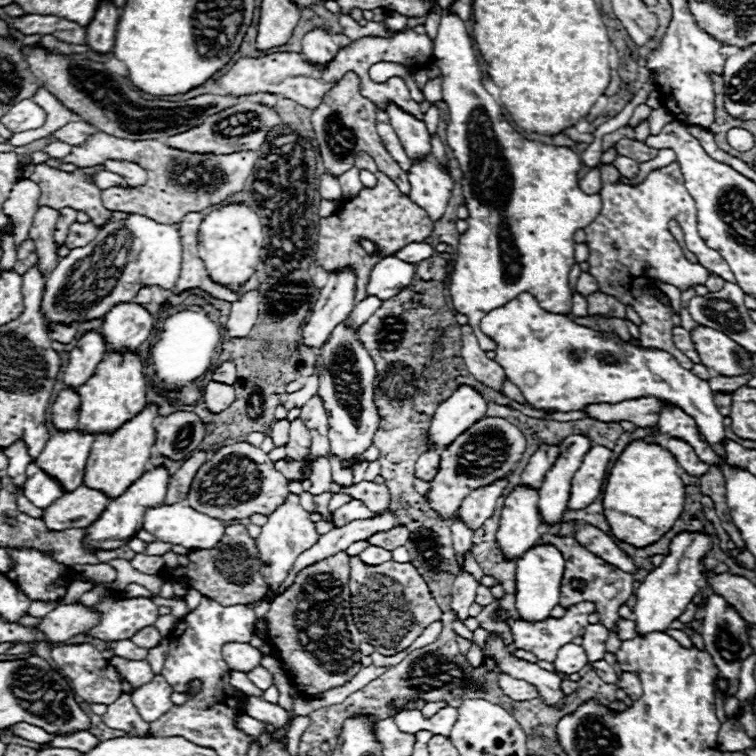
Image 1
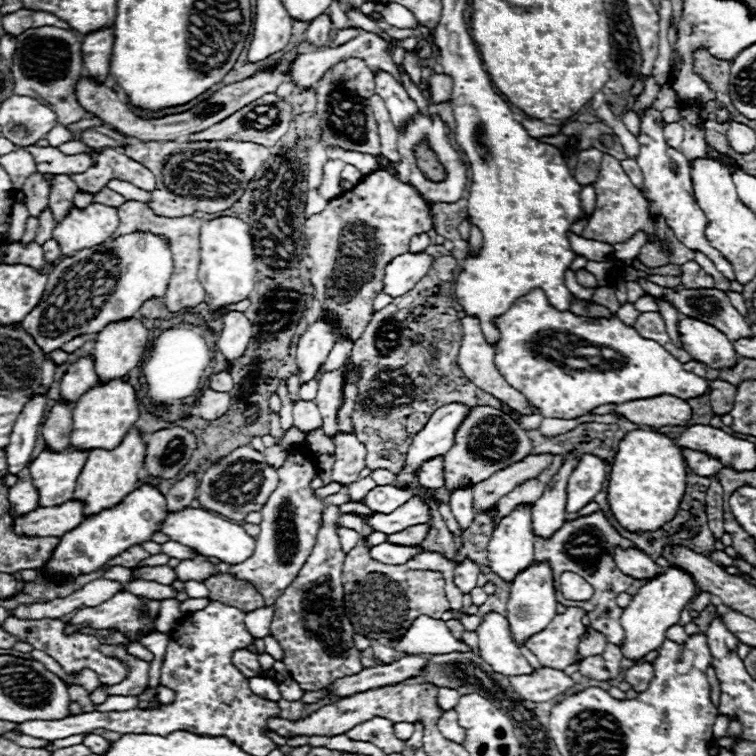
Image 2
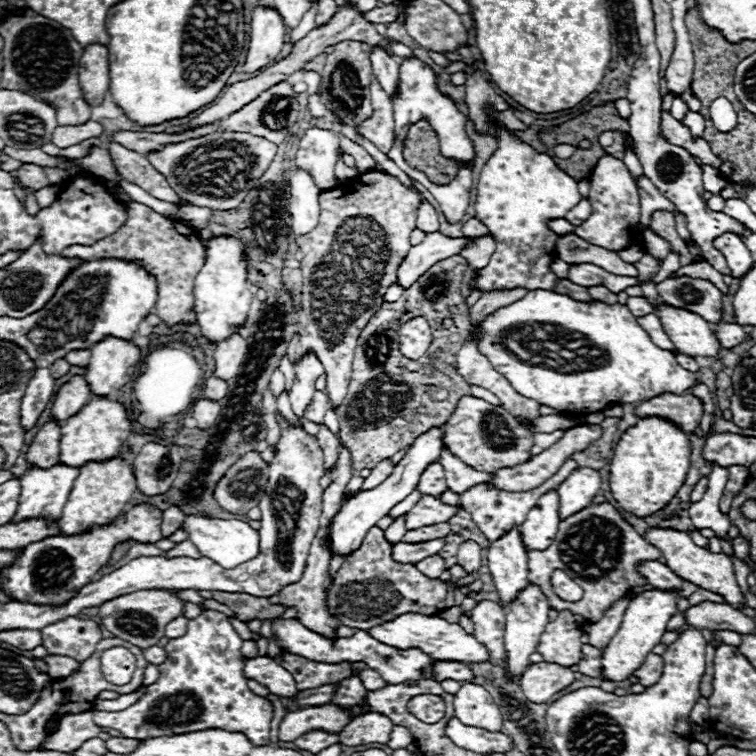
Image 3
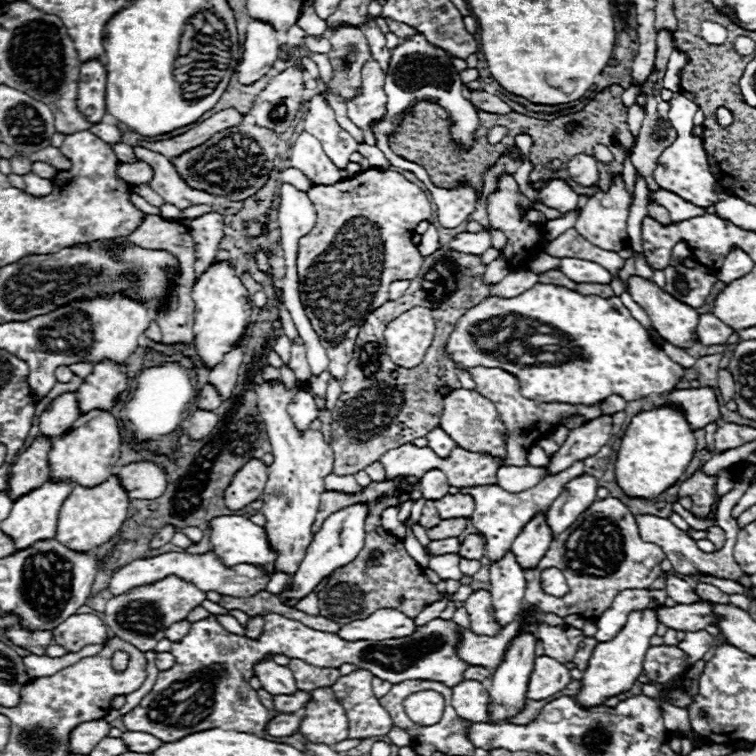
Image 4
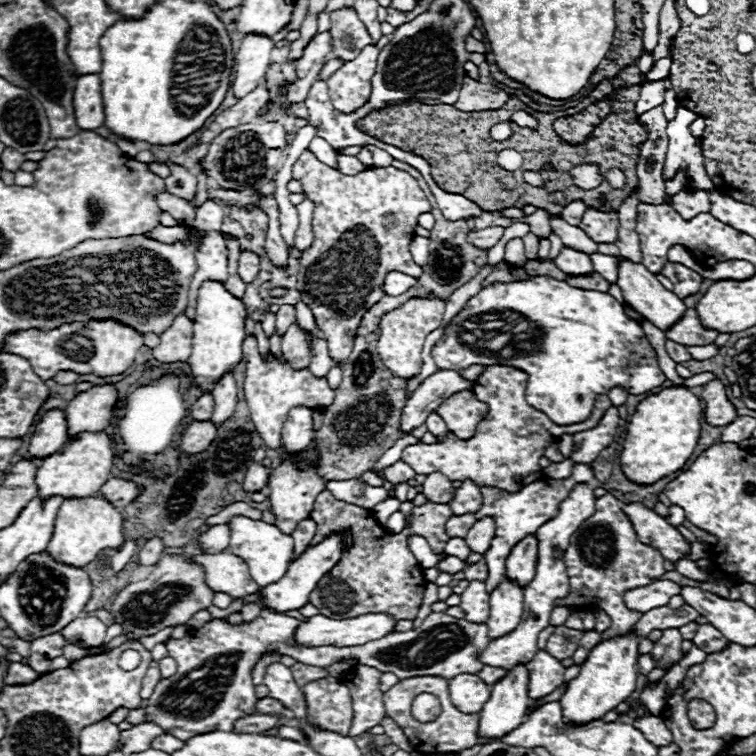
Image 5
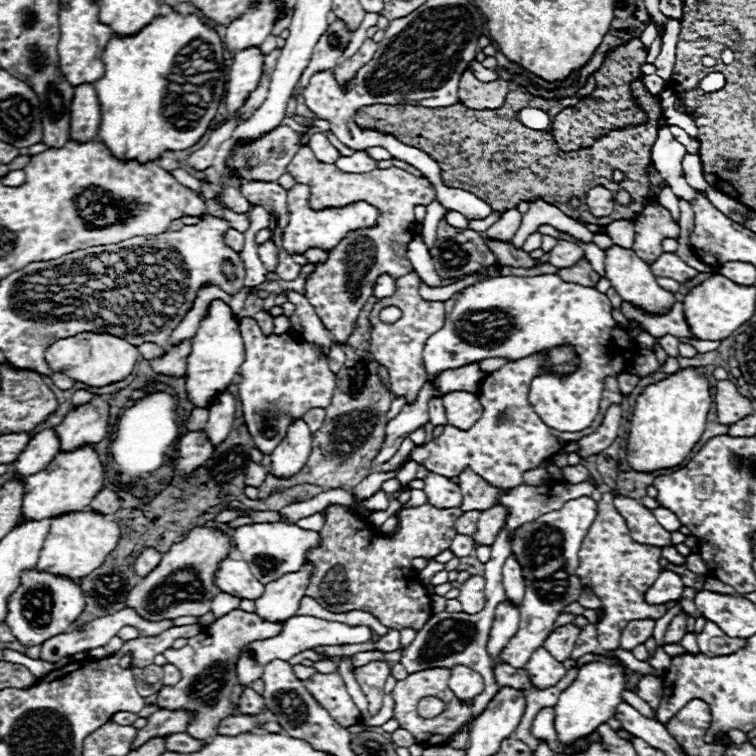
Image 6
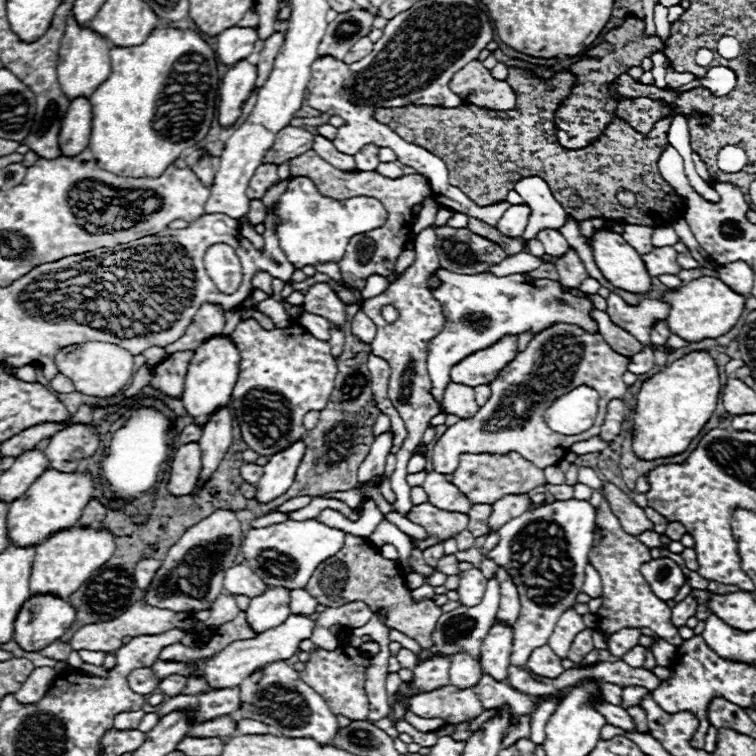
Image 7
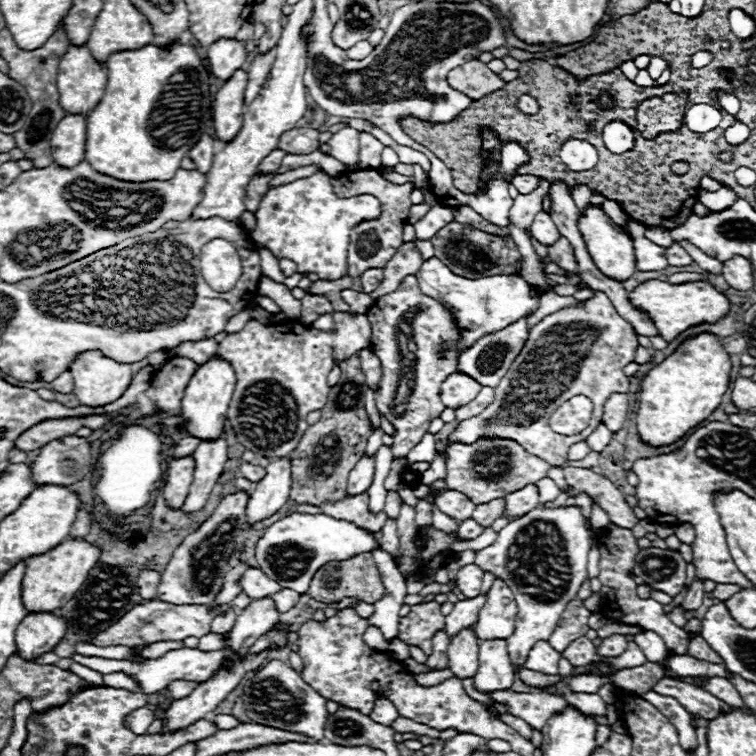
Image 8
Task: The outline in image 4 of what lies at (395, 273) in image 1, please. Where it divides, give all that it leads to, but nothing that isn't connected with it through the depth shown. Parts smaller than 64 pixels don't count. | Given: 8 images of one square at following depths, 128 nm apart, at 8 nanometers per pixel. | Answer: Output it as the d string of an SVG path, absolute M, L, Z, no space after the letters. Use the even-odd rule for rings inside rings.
M430 224L430 228L422 234L422 242L418 246L420 250L420 256L426 258L426 256L432 256L436 250L440 248L440 240L438 240L438 232L434 228L434 224ZM462 232L456 238L450 240L448 248L456 250L456 252L468 252L468 254L476 254L480 256L482 252L486 252L490 248L490 234L488 232L478 232L478 234L470 234L470 232Z

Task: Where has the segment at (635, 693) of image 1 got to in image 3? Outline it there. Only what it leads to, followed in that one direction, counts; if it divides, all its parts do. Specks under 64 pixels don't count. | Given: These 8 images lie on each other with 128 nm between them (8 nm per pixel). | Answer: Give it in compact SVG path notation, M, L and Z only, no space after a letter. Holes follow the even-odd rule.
M652 654L652 656L648 656L648 660L644 660L644 664L634 672L634 676L638 678L638 682L640 682L642 686L652 686L652 684L656 684L656 680L662 676L662 668L664 668L662 656Z

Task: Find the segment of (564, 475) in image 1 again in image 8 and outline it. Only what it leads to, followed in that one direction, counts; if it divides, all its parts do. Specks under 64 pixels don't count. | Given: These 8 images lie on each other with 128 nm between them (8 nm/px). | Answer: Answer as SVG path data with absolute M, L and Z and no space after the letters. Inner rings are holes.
M494 580L488 592L488 600L478 616L476 634L480 640L508 638L514 632L514 618L518 614L514 594L504 580Z

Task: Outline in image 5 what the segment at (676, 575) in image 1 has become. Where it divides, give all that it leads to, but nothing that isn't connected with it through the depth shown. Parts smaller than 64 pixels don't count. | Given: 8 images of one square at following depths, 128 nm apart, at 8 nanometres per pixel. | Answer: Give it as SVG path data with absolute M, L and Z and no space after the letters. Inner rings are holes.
M630 630L622 636L614 636L610 640L602 640L592 648L588 654L588 660L580 666L578 678L568 682L566 692L560 698L562 710L564 710L564 722L574 722L574 724L586 724L590 720L602 718L608 710L616 708L620 702L624 702L634 690L636 690L636 664L640 658L638 644L640 636Z

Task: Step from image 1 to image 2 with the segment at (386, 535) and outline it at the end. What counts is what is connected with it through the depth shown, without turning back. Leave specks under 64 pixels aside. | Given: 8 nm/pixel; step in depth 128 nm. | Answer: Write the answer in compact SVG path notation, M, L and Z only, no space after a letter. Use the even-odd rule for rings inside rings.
M416 524L416 526L412 526L412 528L406 528L404 532L390 534L390 536L386 538L386 542L398 544L398 546L414 546L414 544L418 544L418 542L424 538L426 530L428 530L426 524Z

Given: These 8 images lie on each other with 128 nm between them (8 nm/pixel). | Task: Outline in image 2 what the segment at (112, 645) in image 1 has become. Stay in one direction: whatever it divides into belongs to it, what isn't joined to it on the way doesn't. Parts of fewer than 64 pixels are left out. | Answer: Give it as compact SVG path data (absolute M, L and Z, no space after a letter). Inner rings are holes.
M128 642L126 644L126 652L128 654L132 654L132 656L136 656L136 658L140 658L140 660L152 660L154 656L152 656L152 652L148 652L142 644L138 644L138 642Z

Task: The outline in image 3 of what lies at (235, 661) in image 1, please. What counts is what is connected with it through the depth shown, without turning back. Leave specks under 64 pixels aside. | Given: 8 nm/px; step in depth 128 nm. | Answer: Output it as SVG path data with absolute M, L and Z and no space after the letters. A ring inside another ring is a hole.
M266 656L246 658L244 660L244 676L258 680L260 684L268 686L272 694L282 696L282 698L292 698L298 692L294 676L288 670L284 670L278 662L270 660Z

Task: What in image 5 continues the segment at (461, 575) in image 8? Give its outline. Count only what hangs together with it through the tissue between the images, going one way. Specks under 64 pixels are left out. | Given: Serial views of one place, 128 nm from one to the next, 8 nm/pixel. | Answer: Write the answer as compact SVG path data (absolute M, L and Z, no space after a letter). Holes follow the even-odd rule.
M472 580L470 586L462 594L460 608L466 612L466 618L474 624L486 624L490 616L490 604L488 604L488 592L486 584Z

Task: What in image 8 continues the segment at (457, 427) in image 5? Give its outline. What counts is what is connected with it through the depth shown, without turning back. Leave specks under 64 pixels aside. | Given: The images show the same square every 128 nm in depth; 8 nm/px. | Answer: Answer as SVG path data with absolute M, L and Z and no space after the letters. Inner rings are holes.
M454 372L452 376L448 376L442 382L442 404L446 408L466 406L468 402L472 402L476 398L476 394L480 392L480 388L482 386L476 384L476 380L472 380L470 376Z

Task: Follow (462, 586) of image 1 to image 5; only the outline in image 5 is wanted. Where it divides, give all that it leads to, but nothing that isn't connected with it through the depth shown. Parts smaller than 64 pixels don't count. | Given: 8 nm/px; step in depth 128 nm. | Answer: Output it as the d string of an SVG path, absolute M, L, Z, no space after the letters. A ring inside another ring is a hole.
M484 518L484 520L478 520L470 530L468 530L468 536L464 536L468 548L472 552L478 552L478 554L484 554L490 546L490 540L494 536L494 520L492 518Z

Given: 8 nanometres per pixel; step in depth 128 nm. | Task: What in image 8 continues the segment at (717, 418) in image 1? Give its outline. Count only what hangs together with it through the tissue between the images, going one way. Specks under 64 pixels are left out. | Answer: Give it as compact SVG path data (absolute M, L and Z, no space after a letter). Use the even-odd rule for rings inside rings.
M438 258L426 260L416 276L420 280L422 292L426 296L432 296L434 300L440 300L440 304L446 304L448 310L452 312L456 326L460 330L460 336L462 336L458 342L458 348L462 352L470 348L482 336L498 332L520 318L528 318L538 308L538 300L530 296L530 284L522 280L520 276L500 274L500 276L484 276L484 278L472 280L472 278L456 276ZM574 396L566 400L552 416L550 416L550 428L556 434L572 436L582 432L592 418L592 402L586 396Z

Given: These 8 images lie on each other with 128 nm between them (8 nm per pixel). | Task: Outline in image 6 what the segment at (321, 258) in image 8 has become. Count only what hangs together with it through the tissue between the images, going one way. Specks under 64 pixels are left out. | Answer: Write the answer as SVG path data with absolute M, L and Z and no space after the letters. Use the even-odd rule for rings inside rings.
M296 184L294 188L288 190L288 210L290 210L290 222L284 230L284 248L292 254L292 252L298 252L302 254L308 246L318 246L322 250L328 250L328 248L334 248L340 238L354 230L354 228L360 228L360 226L372 226L378 218L378 210L370 204L364 204L364 202L356 202L356 204L350 204L346 208L340 208L340 210L320 210L320 212L314 212L308 208L308 198L310 198L310 190L304 186L304 184Z

